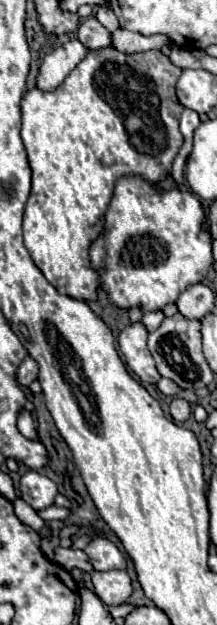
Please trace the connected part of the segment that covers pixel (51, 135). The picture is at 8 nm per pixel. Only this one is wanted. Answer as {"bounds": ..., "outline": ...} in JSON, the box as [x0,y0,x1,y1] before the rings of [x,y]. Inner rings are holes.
{"bounds":[22,47,184,301],"outline":[[[102,47],[88,49],[86,57],[56,91],[46,93],[34,87],[24,95],[22,141],[32,169],[32,193],[24,213],[24,245],[48,283],[62,295],[80,301],[96,299],[100,277],[90,265],[88,251],[104,231],[104,213],[110,205],[116,181],[124,175],[138,175],[148,183],[160,183],[170,177],[172,161],[184,143],[178,129],[184,105],[176,97],[176,81],[180,73],[182,69],[172,65],[158,49],[126,55],[114,47]],[[60,279],[66,281],[66,287],[58,287]]]}

